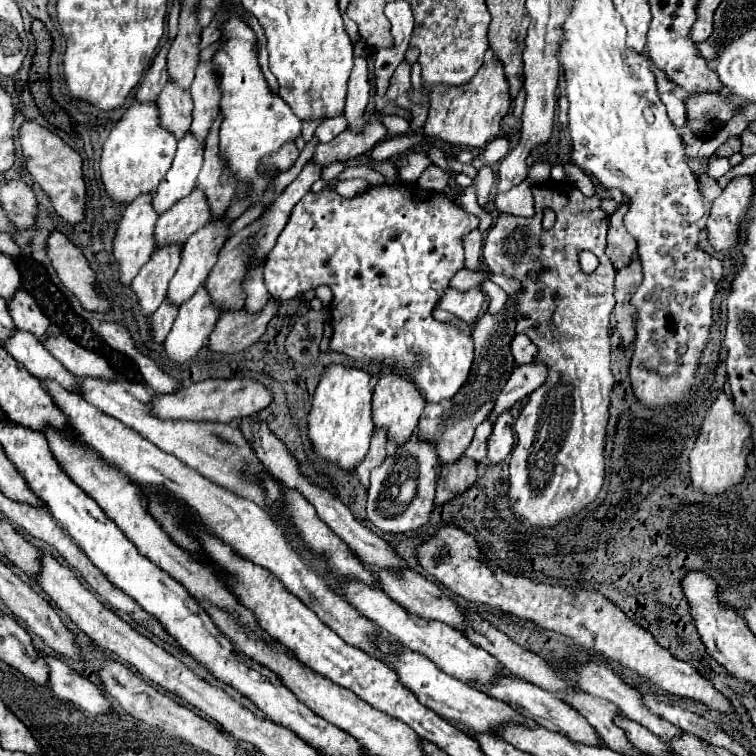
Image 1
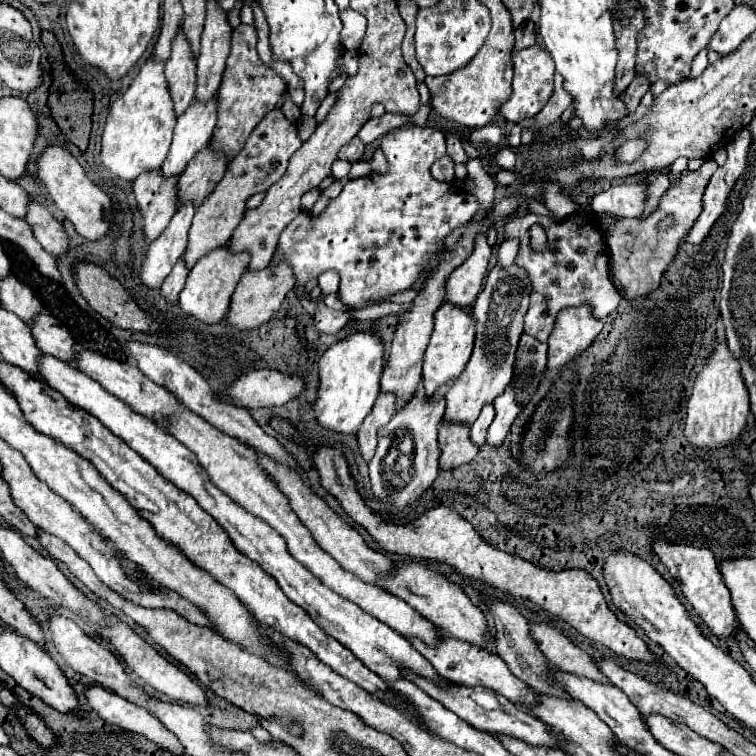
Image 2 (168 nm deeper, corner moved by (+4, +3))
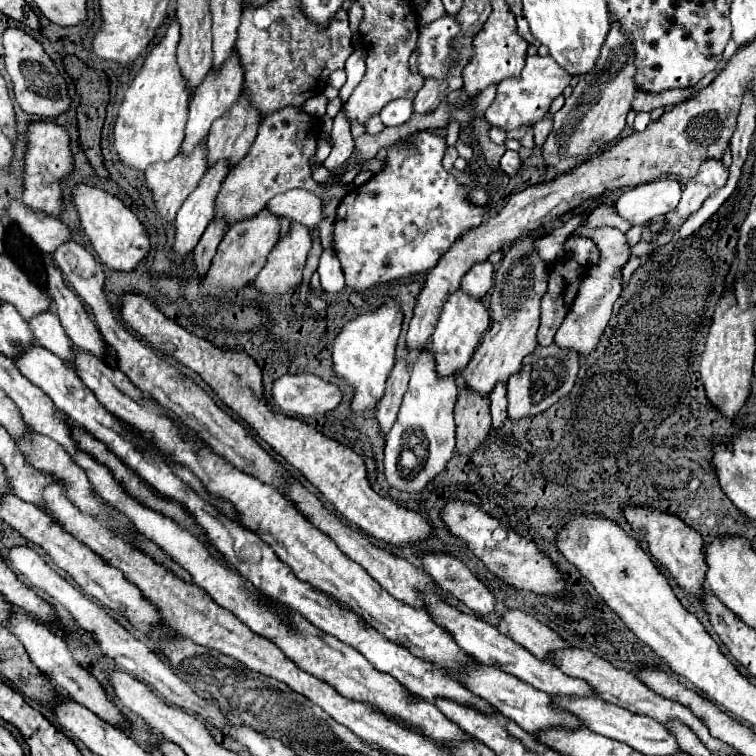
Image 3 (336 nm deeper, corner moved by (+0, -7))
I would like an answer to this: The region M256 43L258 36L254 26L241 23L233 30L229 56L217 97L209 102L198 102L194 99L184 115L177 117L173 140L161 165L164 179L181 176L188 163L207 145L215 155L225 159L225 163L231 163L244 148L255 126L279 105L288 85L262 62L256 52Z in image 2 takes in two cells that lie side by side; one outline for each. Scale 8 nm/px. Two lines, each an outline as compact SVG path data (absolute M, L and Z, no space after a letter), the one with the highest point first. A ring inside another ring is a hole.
M241 23L233 30L229 56L217 92L217 122L209 140L209 149L225 159L225 163L235 160L252 130L264 116L276 109L288 88L284 80L262 62L256 52L256 43L258 36L254 26Z
M217 97L209 102L198 102L194 99L184 115L177 117L173 140L161 165L161 175L164 179L182 175L188 163L209 145L216 122Z

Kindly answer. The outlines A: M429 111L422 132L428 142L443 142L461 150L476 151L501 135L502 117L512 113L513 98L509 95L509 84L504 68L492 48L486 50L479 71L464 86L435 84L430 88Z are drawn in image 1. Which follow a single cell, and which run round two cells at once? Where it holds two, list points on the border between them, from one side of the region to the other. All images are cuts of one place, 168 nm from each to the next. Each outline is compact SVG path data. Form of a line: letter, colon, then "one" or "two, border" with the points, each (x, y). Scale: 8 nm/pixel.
A: one

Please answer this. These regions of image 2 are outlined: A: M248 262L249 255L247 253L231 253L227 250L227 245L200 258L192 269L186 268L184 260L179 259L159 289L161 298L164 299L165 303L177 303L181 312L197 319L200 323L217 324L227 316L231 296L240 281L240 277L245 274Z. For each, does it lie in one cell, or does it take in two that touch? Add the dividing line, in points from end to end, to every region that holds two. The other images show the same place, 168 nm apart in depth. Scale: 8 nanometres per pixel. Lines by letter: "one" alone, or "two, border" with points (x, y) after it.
A: two, border (189, 269), (183, 288), (178, 294), (177, 302)

